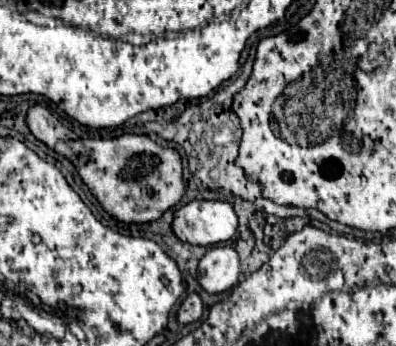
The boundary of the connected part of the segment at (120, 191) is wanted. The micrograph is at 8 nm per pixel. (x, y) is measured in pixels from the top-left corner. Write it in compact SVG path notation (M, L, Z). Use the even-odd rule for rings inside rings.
M34 105L28 111L28 127L36 139L46 143L50 149L68 157L82 181L96 195L100 205L118 221L124 223L148 223L162 217L164 211L172 209L184 195L182 183L182 159L176 149L162 147L148 135L120 135L114 139L98 139L84 143L64 127L46 107ZM132 189L140 189L138 195Z

